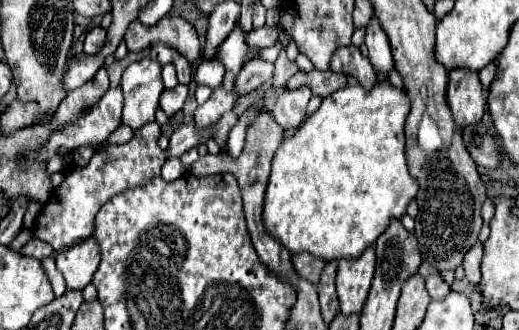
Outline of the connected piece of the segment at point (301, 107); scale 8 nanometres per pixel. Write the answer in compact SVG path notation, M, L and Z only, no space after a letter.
M301 86L297 90L285 90L277 96L277 102L271 110L271 116L281 128L297 128L305 114L307 114L307 102L311 98L311 88Z

